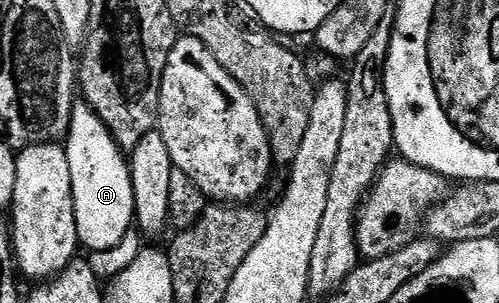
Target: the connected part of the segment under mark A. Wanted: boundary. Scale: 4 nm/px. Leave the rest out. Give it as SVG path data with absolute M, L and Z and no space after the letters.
M84 102L74 103L69 135L63 147L71 166L71 190L80 247L87 248L90 253L111 251L123 242L135 224L135 194L132 192L130 165L105 123Z

